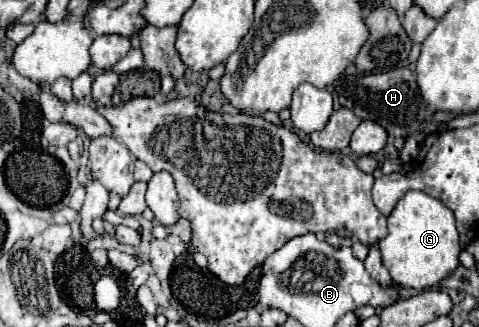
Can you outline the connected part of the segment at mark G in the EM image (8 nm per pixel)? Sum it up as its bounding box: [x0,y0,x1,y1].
[377,190,463,290]

